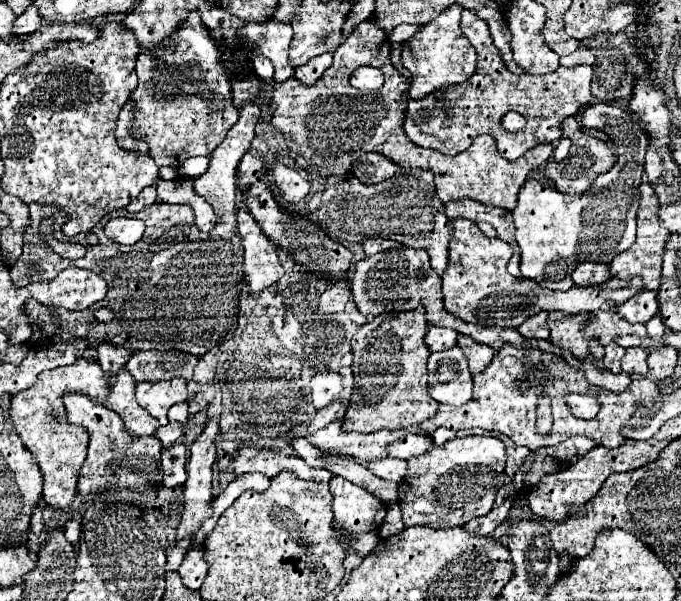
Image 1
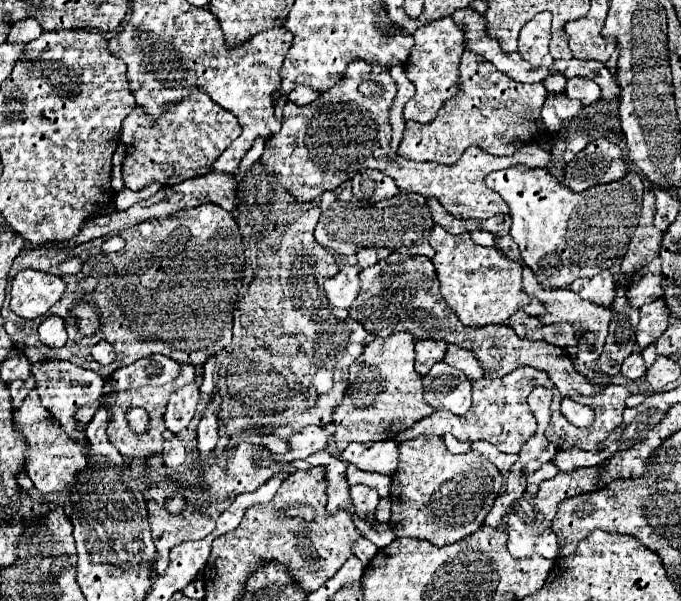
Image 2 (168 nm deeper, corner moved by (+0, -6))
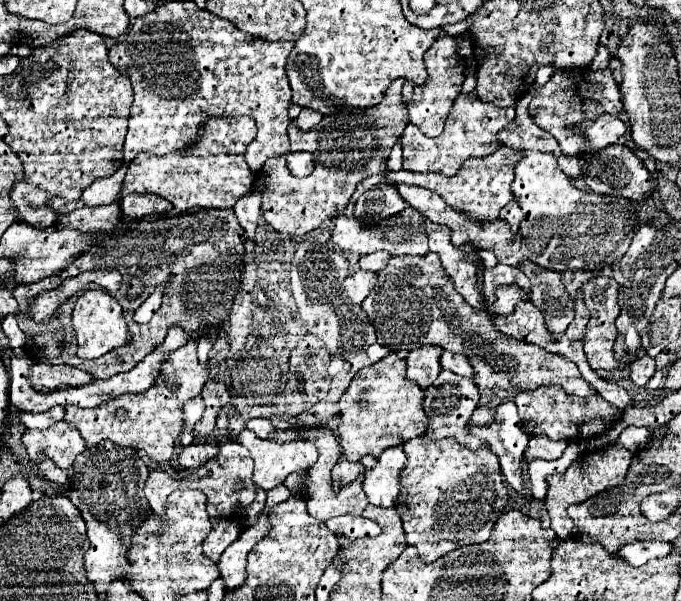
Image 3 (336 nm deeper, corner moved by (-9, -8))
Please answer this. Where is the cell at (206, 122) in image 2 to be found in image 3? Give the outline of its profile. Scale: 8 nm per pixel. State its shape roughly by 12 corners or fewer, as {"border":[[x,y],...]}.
{"border":[[215,118],[197,142],[141,152],[121,196],[179,212],[233,208],[251,188],[255,120]]}

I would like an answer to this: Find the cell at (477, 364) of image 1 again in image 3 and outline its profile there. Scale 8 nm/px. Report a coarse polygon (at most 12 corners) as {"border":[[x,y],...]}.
{"border":[[441,354],[441,366],[459,376],[473,378],[467,356]]}

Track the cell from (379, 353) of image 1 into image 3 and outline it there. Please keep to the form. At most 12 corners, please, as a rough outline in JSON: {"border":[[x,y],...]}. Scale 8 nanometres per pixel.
{"border":[[391,352],[339,400],[351,462],[425,434],[425,390]]}

